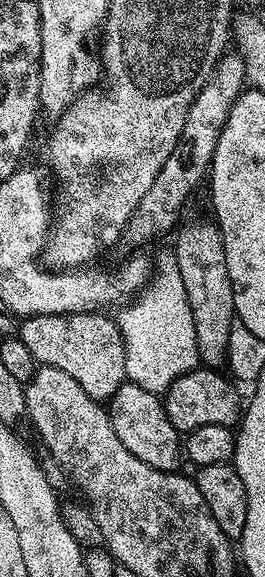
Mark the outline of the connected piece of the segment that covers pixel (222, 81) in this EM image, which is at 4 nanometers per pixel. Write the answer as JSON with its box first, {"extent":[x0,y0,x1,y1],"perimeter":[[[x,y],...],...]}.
{"extent":[125,51,245,245],"perimeter":[[[225,51],[212,67],[212,72],[208,75],[208,81],[202,86],[202,90],[198,90],[198,94],[193,98],[186,122],[183,123],[182,132],[170,156],[166,158],[157,178],[154,178],[153,185],[147,190],[145,197],[127,222],[125,235],[130,238],[132,245],[146,244],[158,234],[175,229],[181,219],[180,212],[190,189],[196,187],[203,176],[205,179],[211,167],[213,152],[217,148],[218,138],[224,129],[232,103],[239,98],[245,88],[244,63],[239,52]]]}

